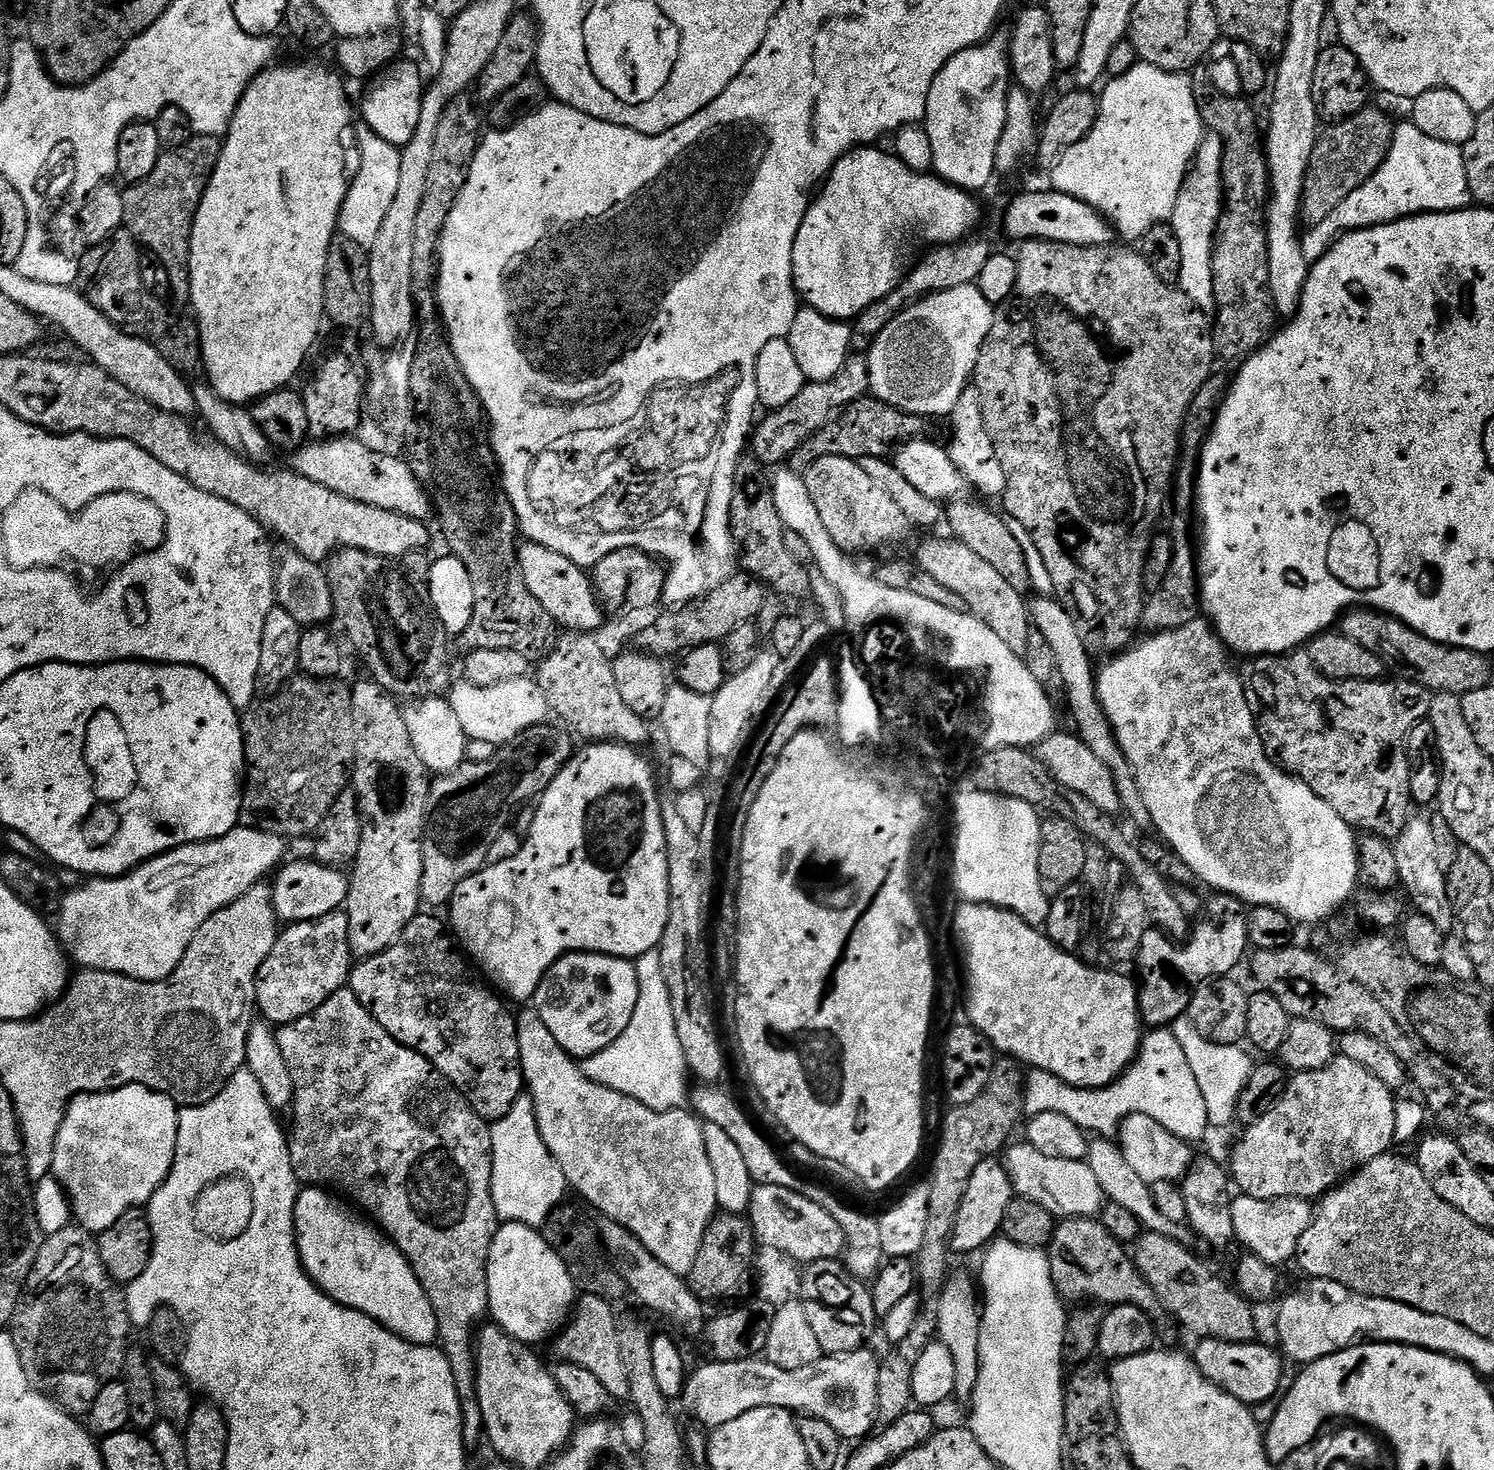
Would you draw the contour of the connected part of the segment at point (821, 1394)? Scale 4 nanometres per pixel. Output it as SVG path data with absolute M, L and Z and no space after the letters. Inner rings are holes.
M865 1346L853 1352L843 1352L840 1356L823 1355L818 1362L810 1366L802 1366L802 1370L782 1370L774 1366L767 1358L755 1358L744 1361L724 1362L714 1360L704 1364L696 1373L687 1377L684 1386L682 1403L684 1408L705 1429L726 1426L726 1422L734 1422L734 1418L742 1418L750 1410L759 1408L784 1408L787 1412L800 1416L822 1418L829 1426L834 1426L838 1434L845 1440L860 1442L873 1431L872 1423L878 1420L878 1374L881 1361Z

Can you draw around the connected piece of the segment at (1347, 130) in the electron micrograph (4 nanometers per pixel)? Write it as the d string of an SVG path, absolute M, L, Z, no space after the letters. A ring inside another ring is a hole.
M1375 106L1364 108L1358 114L1351 116L1349 120L1341 120L1339 124L1325 127L1319 133L1312 161L1306 174L1304 197L1300 207L1303 223L1305 225L1323 225L1324 220L1330 218L1330 214L1334 214L1334 210L1338 210L1338 206L1342 206L1342 202L1346 202L1346 198L1350 198L1350 194L1354 194L1354 190L1361 188L1379 170L1382 162L1388 157L1395 133L1396 128L1394 123L1392 124L1391 118L1382 109L1375 108Z

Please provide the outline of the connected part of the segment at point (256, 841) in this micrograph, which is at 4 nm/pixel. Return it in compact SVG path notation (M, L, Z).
M238 826L234 830L230 830L230 834L226 834L222 838L214 838L213 840L203 840L201 844L184 844L181 848L171 848L169 852L164 852L161 856L156 856L153 860L146 860L143 864L139 864L137 868L127 872L125 876L114 876L111 878L92 878L81 888L76 888L73 892L65 891L63 893L60 907L58 909L58 917L60 916L60 932L58 928L58 939L67 955L70 957L73 965L79 966L84 970L93 972L113 972L121 978L130 979L132 982L151 982L154 980L164 980L170 974L174 974L174 970L178 970L178 962L182 962L182 954L186 954L186 950L190 946L190 942L194 942L194 934L198 934L198 930L202 930L202 922L206 922L206 918L210 918L214 914L218 914L218 910L222 910L226 906L230 906L230 902L234 902L238 898L242 898L242 894L250 891L255 884L261 883L265 879L264 875L275 873L281 867L284 856L285 837L275 836L269 832L263 832L257 828L245 828Z

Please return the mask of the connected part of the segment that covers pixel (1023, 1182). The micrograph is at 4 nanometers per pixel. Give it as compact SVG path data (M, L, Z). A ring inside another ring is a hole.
M1026 1142L1015 1144L1003 1153L1002 1163L1008 1172L1013 1193L1019 1199L1038 1202L1038 1206L1046 1206L1046 1210L1050 1210L1057 1218L1099 1217L1104 1209L1106 1197L1098 1177L1094 1170L1090 1170L1087 1162L1070 1158L1046 1158L1046 1154L1034 1150L1034 1146Z

